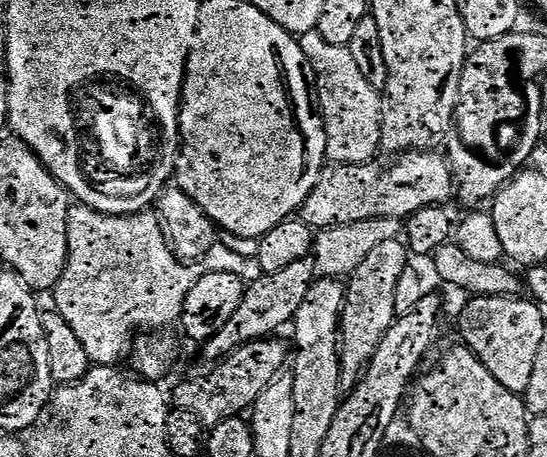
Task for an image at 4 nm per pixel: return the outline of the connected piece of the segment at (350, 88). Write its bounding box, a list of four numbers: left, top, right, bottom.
[301,31,383,163]

